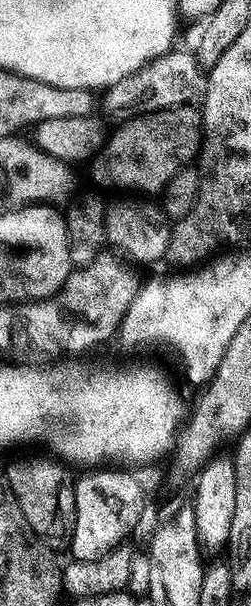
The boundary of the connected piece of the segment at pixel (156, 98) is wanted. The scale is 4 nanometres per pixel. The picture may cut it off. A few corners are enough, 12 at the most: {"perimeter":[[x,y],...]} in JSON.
{"perimeter":[[171,49],[105,92],[134,117],[194,105],[206,75]]}

